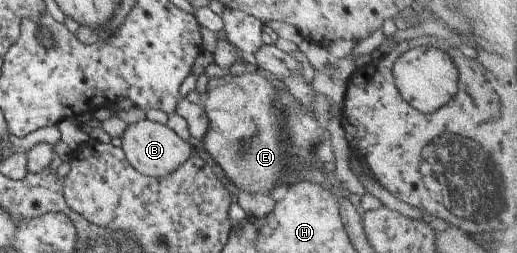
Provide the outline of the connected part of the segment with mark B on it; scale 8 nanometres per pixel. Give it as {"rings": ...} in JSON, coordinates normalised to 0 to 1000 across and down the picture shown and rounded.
{"rings":[[[282,466],[250,490],[232,542],[234,589],[250,652],[286,704],[313,704],[338,676],[356,636],[373,613],[373,581],[354,557],[319,490],[308,490]]]}

